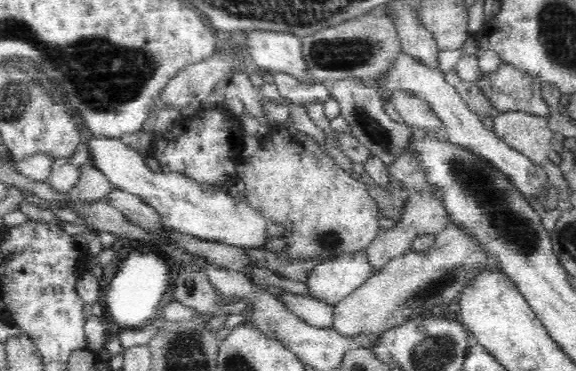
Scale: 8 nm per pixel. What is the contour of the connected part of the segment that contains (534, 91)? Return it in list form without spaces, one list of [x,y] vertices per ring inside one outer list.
[[[509,63],[483,74],[477,83],[499,113],[519,111],[547,118],[551,115],[539,80]]]

